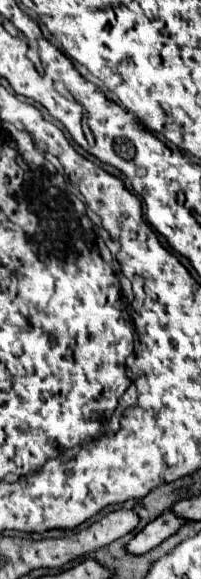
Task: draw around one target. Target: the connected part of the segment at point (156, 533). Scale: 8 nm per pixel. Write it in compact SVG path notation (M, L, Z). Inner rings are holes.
M163 512L159 518L155 518L153 522L149 522L139 534L135 534L131 538L131 542L127 544L127 552L129 554L145 554L145 552L149 552L159 542L163 542L165 538L169 538L181 524L183 524L181 518L177 518L175 514Z

